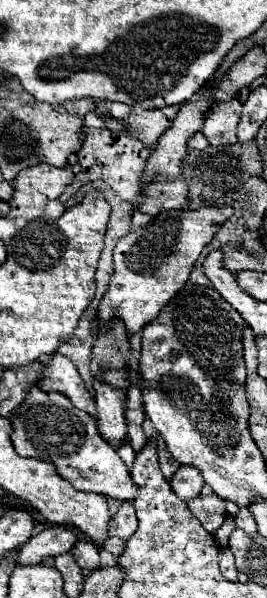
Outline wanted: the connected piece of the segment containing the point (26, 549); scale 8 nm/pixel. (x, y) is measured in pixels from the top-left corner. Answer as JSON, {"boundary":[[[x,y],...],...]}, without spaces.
{"boundary":[[[62,526],[42,530],[38,536],[32,536],[24,546],[20,546],[16,564],[24,564],[24,566],[42,564],[50,556],[70,552],[74,542],[76,542],[76,536]]]}

